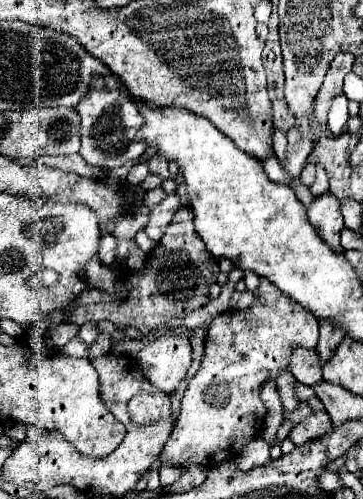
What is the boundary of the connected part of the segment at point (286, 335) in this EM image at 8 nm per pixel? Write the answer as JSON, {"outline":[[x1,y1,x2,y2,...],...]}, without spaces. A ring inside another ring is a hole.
{"outline":[[261,278,255,294,259,302,251,308,223,312,211,322,203,362,183,392,175,428,159,454,161,462,185,468,189,464,211,466,235,458,263,430,267,410,259,398,261,382,275,380,279,370,287,368,293,348,317,346,319,322,309,310,281,294,267,278]]}

